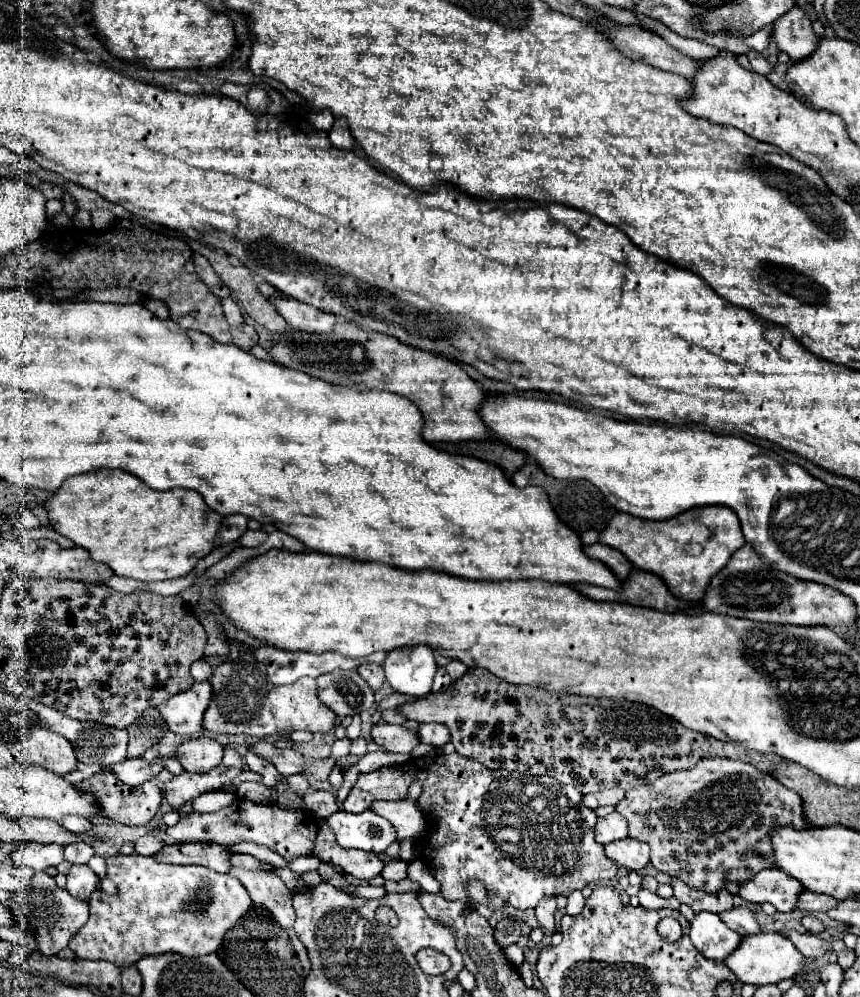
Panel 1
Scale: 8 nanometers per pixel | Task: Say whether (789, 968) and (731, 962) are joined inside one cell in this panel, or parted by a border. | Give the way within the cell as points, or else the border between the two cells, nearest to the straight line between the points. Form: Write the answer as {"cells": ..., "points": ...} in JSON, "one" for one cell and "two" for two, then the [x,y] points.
{"cells":"one","points":[[769,960]]}

